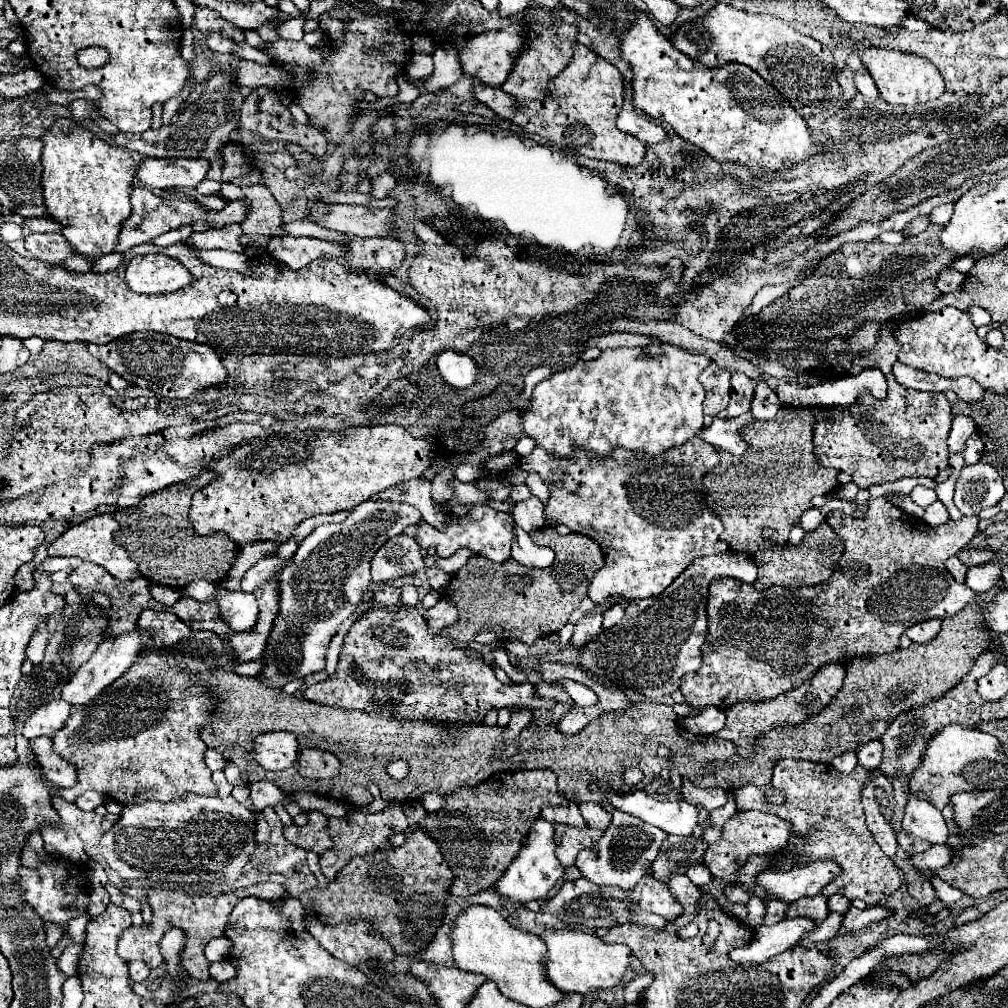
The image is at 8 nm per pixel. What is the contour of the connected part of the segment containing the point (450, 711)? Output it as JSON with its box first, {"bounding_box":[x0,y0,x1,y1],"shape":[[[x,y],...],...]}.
{"bounding_box":[305,583,543,723],"shape":[[[381,583],[377,593],[373,595],[377,605],[383,609],[369,609],[365,611],[345,635],[343,649],[339,653],[337,671],[321,683],[311,685],[305,691],[305,699],[315,703],[341,707],[341,709],[363,709],[365,701],[375,701],[387,705],[391,715],[403,719],[429,719],[429,721],[463,721],[463,723],[477,723],[481,721],[489,709],[497,707],[543,707],[543,697],[537,695],[533,683],[523,685],[505,685],[497,681],[491,667],[479,655],[467,655],[467,649],[455,645],[449,637],[433,635],[429,631],[427,621],[421,617],[417,607],[405,607],[401,603],[401,589],[393,587],[391,583]]]}

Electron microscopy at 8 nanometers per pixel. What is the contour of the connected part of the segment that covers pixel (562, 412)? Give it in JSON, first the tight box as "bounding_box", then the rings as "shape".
{"bounding_box":[519,343,711,457],"shape":[[[663,343],[661,349],[663,353],[657,357],[647,355],[643,347],[603,349],[599,359],[579,359],[575,365],[555,371],[547,379],[539,381],[531,395],[531,407],[519,413],[525,435],[535,439],[535,445],[557,457],[573,457],[577,449],[605,457],[617,447],[643,455],[661,455],[671,447],[683,445],[703,427],[705,387],[701,385],[699,375],[707,369],[711,359],[669,343]]]}

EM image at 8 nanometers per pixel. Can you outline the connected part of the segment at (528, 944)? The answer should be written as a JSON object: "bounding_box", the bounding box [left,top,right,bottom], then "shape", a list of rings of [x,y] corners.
{"bounding_box":[451,905,563,1007],"shape":[[[469,905],[453,919],[451,949],[459,969],[481,973],[495,981],[499,991],[527,1007],[547,1007],[557,1003],[563,993],[543,979],[543,941],[523,929],[513,927],[499,911],[487,905]]]}

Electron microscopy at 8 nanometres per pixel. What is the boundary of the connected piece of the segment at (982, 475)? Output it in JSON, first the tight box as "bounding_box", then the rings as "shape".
{"bounding_box":[955,463,1003,515],"shape":[[[991,463],[965,465],[955,483],[955,505],[963,515],[977,515],[983,507],[997,505],[1003,495],[1003,479]]]}

